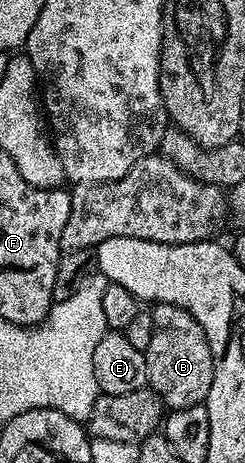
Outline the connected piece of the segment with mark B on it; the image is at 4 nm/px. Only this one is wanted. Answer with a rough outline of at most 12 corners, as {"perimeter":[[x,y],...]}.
{"perimeter":[[155,304],[144,352],[167,410],[212,391],[208,339],[188,311]]}

